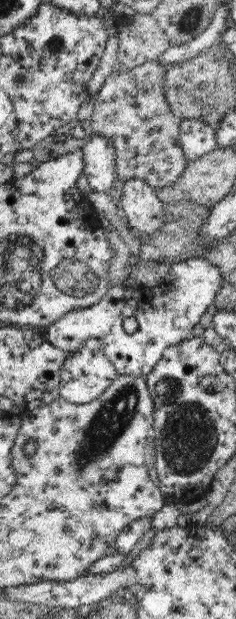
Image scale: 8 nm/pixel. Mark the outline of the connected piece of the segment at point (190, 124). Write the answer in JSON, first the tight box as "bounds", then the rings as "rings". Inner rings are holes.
{"bounds":[179,113,219,162],"rings":[[[210,113],[197,118],[183,116],[179,146],[188,162],[199,160],[219,147],[217,130]]]}

